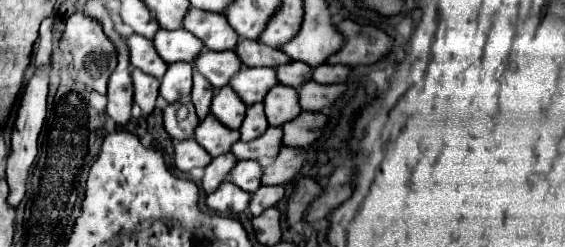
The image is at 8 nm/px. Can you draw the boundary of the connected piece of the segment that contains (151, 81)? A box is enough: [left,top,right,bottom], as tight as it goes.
[132,69,160,115]

